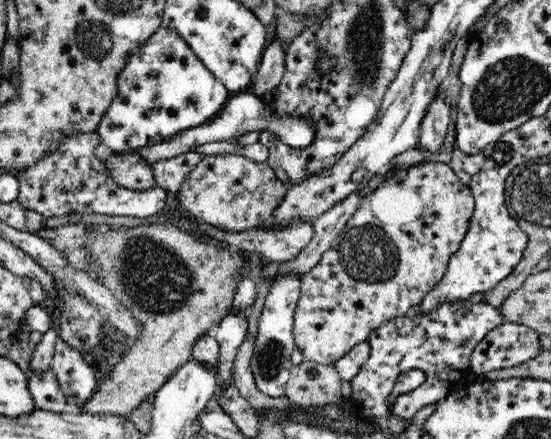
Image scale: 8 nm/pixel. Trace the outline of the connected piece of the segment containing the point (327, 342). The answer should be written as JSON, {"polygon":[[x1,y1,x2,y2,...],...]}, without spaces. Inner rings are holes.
{"polygon":[[429,162,425,165,418,164,412,167,403,167,401,170,386,171,385,181,378,185,370,194,362,198,357,211,347,221,344,231,337,235,331,247,321,256,319,263,302,278,300,297,294,311,294,326,292,330,295,345,301,349,304,359,320,363,321,365,331,365,335,361,339,361,345,353,349,353,355,345,363,343,363,341,367,342,367,337,369,333,373,332,373,329,385,325,393,317,403,317,405,313,410,312,419,305,425,294,429,293,429,290,434,288,445,275,450,257,458,251,463,239,469,232,474,207,475,204,470,186,463,184,451,167,445,163]]}

